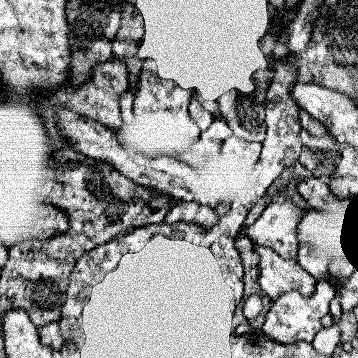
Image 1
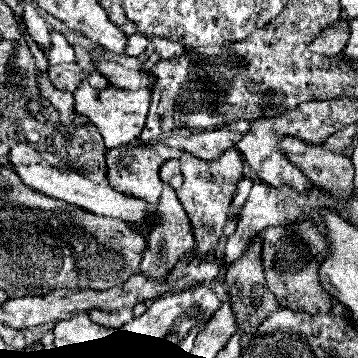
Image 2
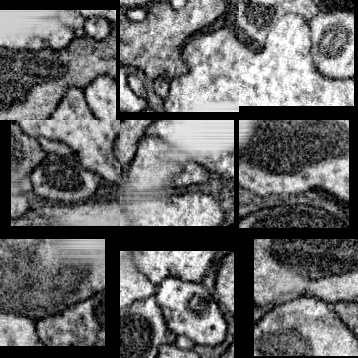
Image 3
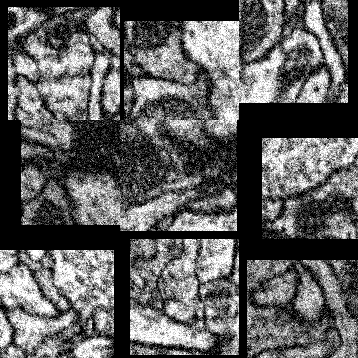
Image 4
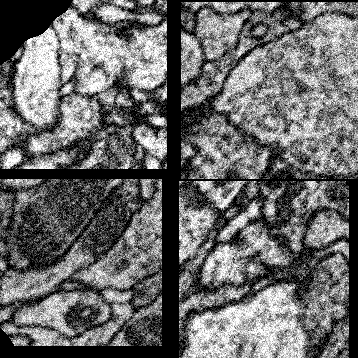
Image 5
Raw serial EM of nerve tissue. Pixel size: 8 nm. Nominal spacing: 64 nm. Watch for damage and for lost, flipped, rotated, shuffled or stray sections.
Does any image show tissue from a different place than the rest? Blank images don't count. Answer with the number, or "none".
3

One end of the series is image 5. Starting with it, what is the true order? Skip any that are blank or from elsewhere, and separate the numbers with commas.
5, 1, 4, 2

